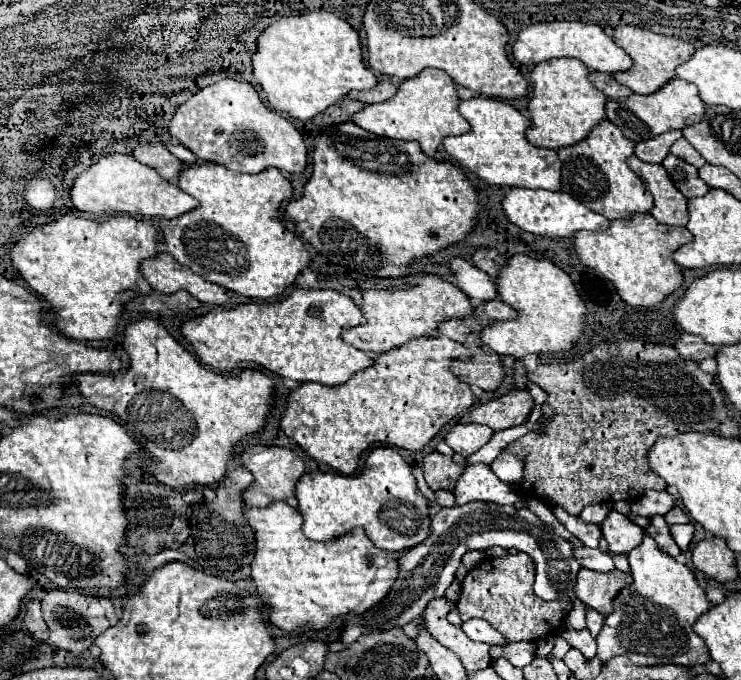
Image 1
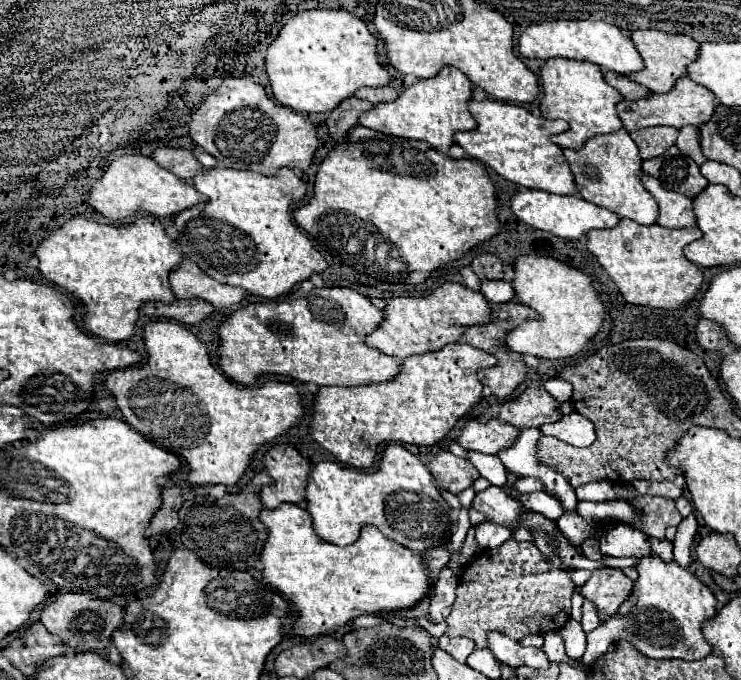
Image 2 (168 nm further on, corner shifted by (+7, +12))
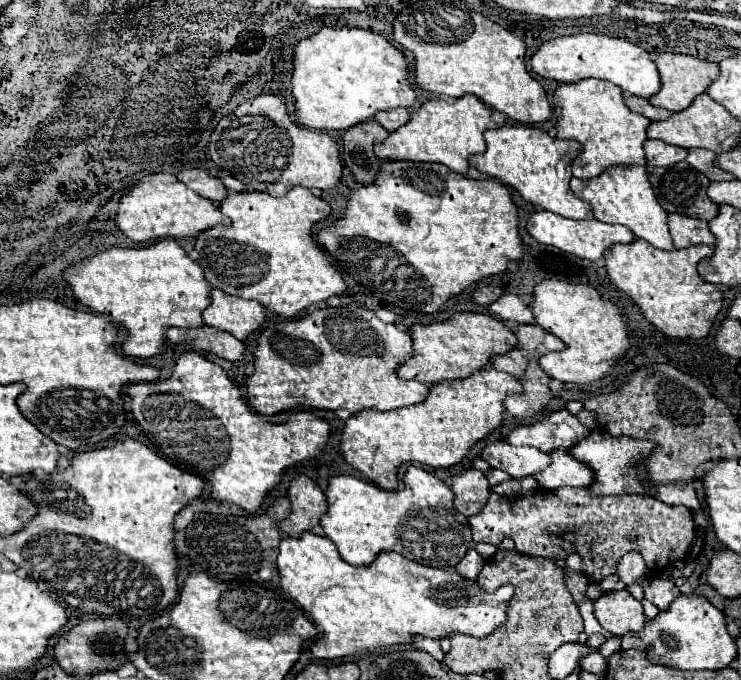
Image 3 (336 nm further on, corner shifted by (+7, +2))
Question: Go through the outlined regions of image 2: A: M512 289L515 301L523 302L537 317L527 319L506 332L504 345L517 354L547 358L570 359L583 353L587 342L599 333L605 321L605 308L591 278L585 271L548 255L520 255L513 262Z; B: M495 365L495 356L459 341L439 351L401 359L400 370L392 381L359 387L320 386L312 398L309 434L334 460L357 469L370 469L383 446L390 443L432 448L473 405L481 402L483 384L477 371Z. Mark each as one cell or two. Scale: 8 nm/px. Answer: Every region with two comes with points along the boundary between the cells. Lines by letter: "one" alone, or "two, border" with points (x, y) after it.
A: one
B: one

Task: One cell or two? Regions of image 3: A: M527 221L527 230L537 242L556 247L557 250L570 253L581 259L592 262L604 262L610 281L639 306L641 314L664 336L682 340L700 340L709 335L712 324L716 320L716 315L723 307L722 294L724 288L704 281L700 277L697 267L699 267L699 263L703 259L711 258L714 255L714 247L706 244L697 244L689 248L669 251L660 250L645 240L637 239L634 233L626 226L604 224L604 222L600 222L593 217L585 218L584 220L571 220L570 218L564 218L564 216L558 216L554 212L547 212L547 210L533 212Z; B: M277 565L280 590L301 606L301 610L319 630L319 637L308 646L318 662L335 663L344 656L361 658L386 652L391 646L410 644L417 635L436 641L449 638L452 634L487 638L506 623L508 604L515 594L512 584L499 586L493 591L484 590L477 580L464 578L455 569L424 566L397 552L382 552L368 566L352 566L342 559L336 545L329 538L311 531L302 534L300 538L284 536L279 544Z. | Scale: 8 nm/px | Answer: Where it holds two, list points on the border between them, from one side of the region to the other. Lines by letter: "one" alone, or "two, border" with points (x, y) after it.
A: two, border (636, 239), (629, 243), (616, 243), (604, 255), (602, 261)
B: one

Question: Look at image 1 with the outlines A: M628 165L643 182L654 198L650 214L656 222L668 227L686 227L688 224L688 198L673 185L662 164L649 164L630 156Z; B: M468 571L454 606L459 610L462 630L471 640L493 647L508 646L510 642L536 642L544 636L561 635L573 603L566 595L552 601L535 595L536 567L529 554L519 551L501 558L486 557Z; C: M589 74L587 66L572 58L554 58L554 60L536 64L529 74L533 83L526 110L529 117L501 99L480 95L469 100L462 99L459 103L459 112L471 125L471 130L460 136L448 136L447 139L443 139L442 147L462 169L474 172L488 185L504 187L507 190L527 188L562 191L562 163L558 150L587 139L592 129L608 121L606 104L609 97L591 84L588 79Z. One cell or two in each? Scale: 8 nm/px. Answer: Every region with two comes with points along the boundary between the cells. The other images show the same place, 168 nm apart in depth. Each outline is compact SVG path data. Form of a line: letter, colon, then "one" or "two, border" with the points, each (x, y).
A: one
B: two, border (463, 623), (472, 618), (484, 619), (510, 641)
C: two, border (529, 116), (531, 124), (525, 132), (526, 137), (539, 147), (555, 149), (557, 151)

